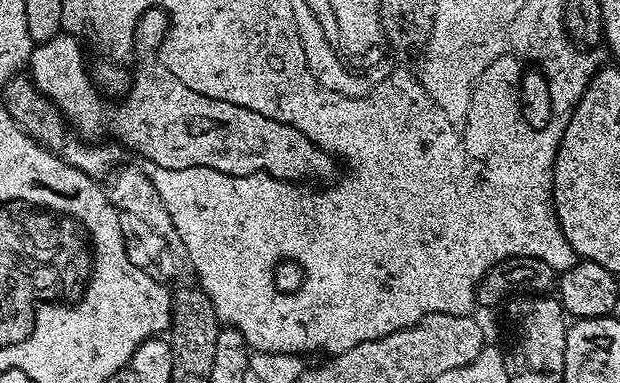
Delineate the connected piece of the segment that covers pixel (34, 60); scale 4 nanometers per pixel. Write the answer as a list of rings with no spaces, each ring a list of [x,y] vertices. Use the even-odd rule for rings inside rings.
[[[66,31],[60,34],[60,37],[51,37],[40,45],[38,42],[32,48],[29,76],[33,84],[63,112],[68,126],[84,141],[95,143],[100,140],[98,137],[112,137],[125,148],[132,149],[139,159],[170,169],[213,167],[234,177],[268,173],[292,183],[327,183],[336,176],[336,158],[325,150],[318,149],[304,133],[297,131],[297,127],[286,125],[277,119],[269,119],[257,111],[249,111],[249,107],[237,107],[237,103],[225,103],[221,99],[209,99],[209,95],[197,95],[197,91],[185,87],[185,83],[181,83],[181,79],[177,79],[177,75],[173,75],[173,71],[169,71],[169,67],[165,67],[159,60],[152,64],[151,53],[133,53],[134,63],[139,66],[139,78],[130,78],[127,92],[114,105],[111,102],[114,100],[104,96],[95,84],[89,65],[87,69],[83,49],[79,46],[82,45],[80,38]]]

